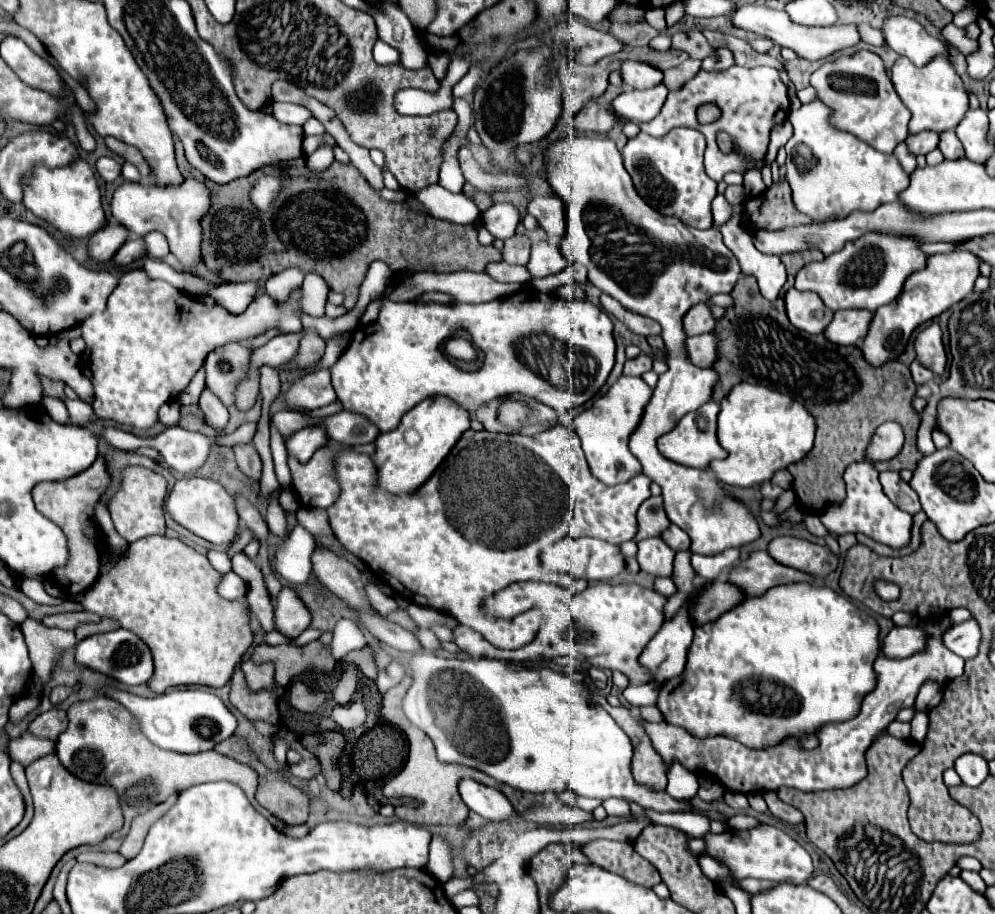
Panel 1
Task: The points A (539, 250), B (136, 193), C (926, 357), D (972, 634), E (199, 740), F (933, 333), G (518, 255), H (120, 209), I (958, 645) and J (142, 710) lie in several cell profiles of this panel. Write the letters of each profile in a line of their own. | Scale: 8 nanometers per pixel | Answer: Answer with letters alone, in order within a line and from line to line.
A
B H
C F
D I
E J
G

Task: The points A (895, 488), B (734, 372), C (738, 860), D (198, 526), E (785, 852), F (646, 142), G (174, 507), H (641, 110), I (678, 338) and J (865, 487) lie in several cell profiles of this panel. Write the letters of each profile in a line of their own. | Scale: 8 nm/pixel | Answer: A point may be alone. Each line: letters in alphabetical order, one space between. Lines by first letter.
A
B
C E
D G
F
H
I
J

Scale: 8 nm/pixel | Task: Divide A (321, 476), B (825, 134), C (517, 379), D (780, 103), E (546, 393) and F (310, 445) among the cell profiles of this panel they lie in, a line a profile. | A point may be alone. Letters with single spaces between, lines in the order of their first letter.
A
B
C E
D
F

